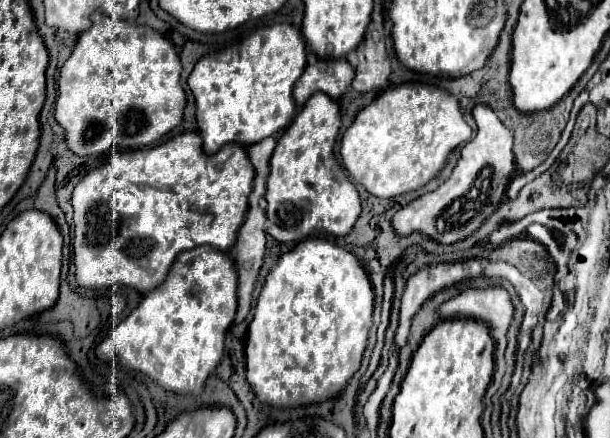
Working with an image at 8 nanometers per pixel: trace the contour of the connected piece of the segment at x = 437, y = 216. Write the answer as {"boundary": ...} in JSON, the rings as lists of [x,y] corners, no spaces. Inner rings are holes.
{"boundary":[[[476,104],[472,116],[478,126],[476,138],[466,142],[456,168],[444,184],[440,184],[434,192],[426,192],[424,196],[412,200],[394,214],[392,228],[396,236],[410,236],[418,232],[438,244],[454,244],[472,236],[486,218],[490,218],[498,204],[506,200],[506,186],[514,172],[512,132],[486,104]]]}

